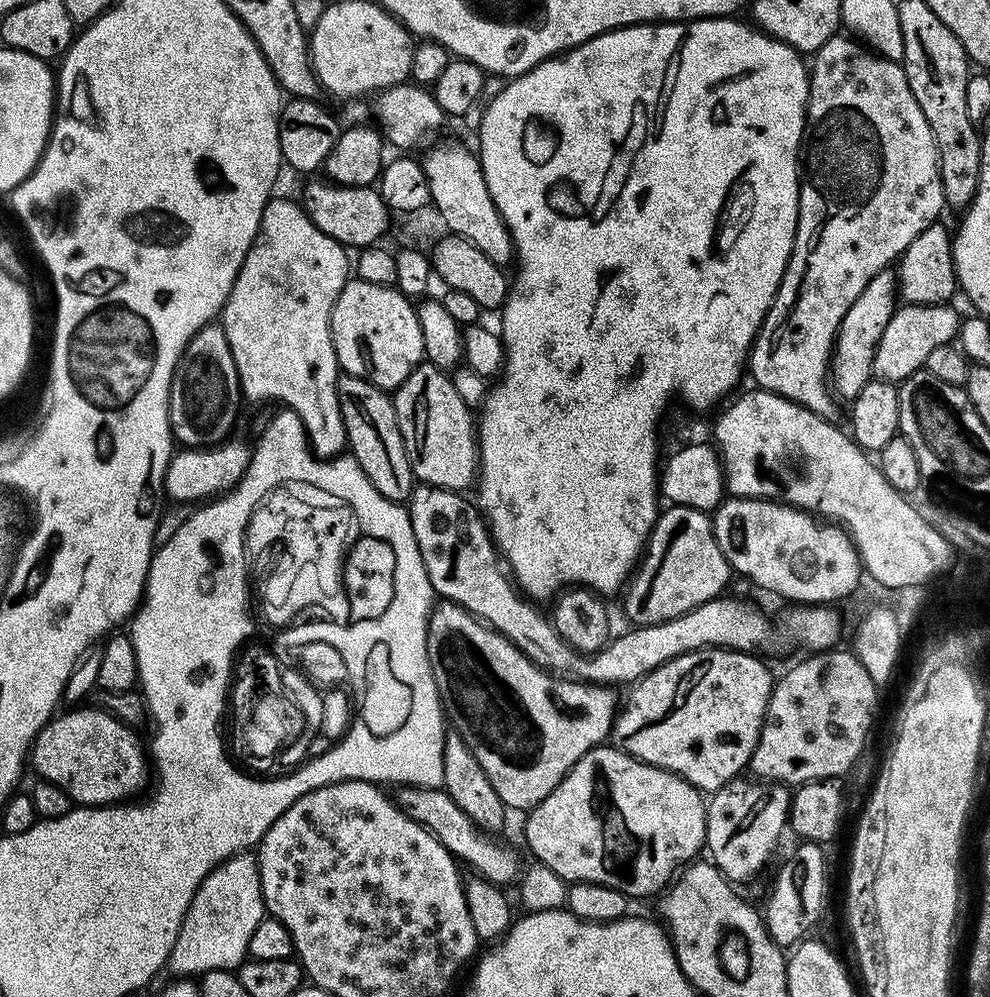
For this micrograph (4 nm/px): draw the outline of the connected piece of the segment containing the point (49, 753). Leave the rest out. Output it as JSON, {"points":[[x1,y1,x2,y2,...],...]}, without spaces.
{"points":[[99,706,84,708,73,707,65,716,57,715,44,725,44,729,36,735,30,749,30,764,36,767,41,781,58,785,72,802,80,806,111,806,117,802,128,802,135,792,144,788,144,783,150,780,150,760,146,748,140,745,133,729,111,716]]}

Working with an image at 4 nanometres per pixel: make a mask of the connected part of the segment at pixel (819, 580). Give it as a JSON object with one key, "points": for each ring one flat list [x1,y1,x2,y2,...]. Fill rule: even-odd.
{"points":[[727,497,723,503,715,509,711,515,712,529,715,534,715,541,718,542,719,549,722,550,723,557,733,568,733,571,746,578,750,578,758,587,772,592,778,596,782,596,796,604,834,604,836,600,840,600,850,595,858,586,860,576,863,575,863,565,860,562,860,556,857,553,856,545,852,543,848,533,839,525,831,522,821,522,817,517,811,513,798,509,788,504,781,504,775,500,754,499,752,497]]}

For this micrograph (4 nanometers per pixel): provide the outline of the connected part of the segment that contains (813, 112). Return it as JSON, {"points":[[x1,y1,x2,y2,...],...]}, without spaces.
{"points":[[837,34,826,42,814,54,810,64,810,79,808,81,808,102,806,105,806,123,802,141,802,175,800,177,800,209,796,223,796,237,784,277,780,283,778,294,758,330,756,339,752,342,752,351,748,354,746,368,752,371,752,380,757,389,773,392,787,400,793,400,804,408,809,408,824,420,835,421,837,397,830,387,830,365,832,363,832,348,836,344,836,335,842,326,842,318,846,318,846,310,854,306,858,294,866,290,870,278,874,274,885,271,888,264,901,257,907,247,914,242,914,238,922,234,931,224,941,219,940,211,945,211,944,187,940,173,940,155,938,146,934,142,934,130,930,130,930,122,926,122,926,114,922,114,922,106,918,106,918,98,910,90,910,82,906,78,903,67,897,61,869,50,863,43,849,38,844,34]]}

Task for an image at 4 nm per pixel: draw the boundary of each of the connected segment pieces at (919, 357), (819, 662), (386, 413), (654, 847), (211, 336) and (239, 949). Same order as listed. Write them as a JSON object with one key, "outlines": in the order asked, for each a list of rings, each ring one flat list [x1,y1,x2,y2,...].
{"outlines":[[[947,302,943,304,905,303,897,307,890,322,886,322,886,330,882,330,882,338,874,354,873,373,882,380,902,382,910,374,921,371,932,351,938,350,938,346,953,343,959,337,962,316,961,313,956,313,952,306]],[[838,649,809,655,812,657,794,665,773,683,759,742,749,760,749,771,755,777,789,786,837,779,855,764,863,752,872,724,878,687,853,651]],[[347,374,337,375,336,389,351,456,356,459,358,466,362,466,366,478,370,478,372,488,378,494,393,502,407,501,414,487,414,477,402,430,398,430,393,397,385,389]],[[597,746,591,748,582,758,578,758,578,762,574,762,574,766,565,774,564,779,558,782,558,786,554,786,554,790,550,790,550,794,546,794,546,798,542,798,542,802,538,802,532,807,528,814,524,836,527,851,532,851,534,854,532,856,537,861,545,863,554,874,560,876,565,882,601,884,602,886,619,888,625,896,635,898,635,896,648,896,651,892,657,891,656,893,659,893,677,875,678,870,683,869,685,865,697,859,705,851,707,813,708,805,705,793,694,787,690,782,683,780,678,774,642,762,631,756,630,753,623,752,621,748]],[[213,322,203,328,184,348,172,375,172,389,168,395,168,420,172,423,172,434,181,445,207,448,215,446,233,435,232,427,236,424,236,415,242,405,242,393,238,370,226,342,226,334,219,323]],[[242,851,236,856,230,857,229,860,224,860,198,886,198,890,186,910,184,920,180,924,178,938,174,938,174,946,168,955,167,971,172,971,172,976,176,978,199,978,204,973,214,970,231,972,239,969,248,956,250,934,254,934,258,922,262,922,265,915,260,868,256,864,255,855]]]}

